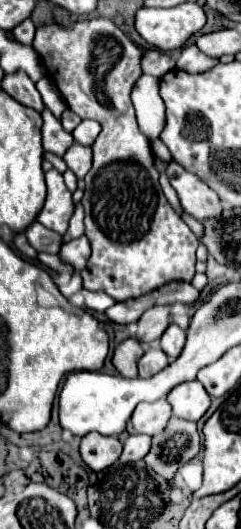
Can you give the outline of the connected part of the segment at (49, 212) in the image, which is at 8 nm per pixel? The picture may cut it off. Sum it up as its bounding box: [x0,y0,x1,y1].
[37,169,73,235]

